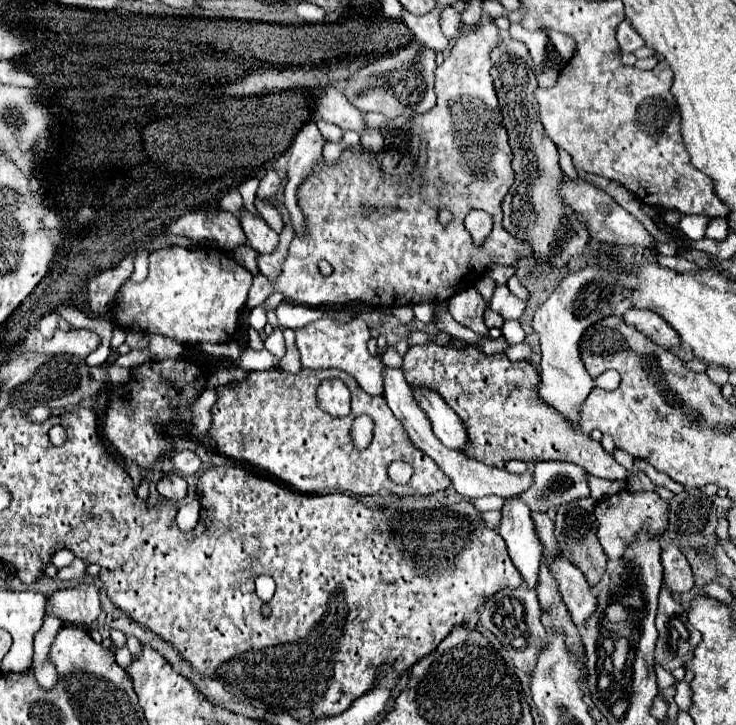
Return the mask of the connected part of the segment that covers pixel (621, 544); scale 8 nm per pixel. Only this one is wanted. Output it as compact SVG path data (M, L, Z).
M621 491L617 495L599 501L595 507L595 517L599 521L597 537L601 541L601 547L609 559L617 561L621 559L625 547L635 539L635 533L641 527L649 525L651 535L663 535L663 531L667 529L667 503L655 491L641 491L641 493Z

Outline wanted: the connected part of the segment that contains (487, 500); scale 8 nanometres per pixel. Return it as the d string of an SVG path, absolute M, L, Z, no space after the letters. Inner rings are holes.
M489 495L489 497L481 497L481 499L475 499L475 501L473 501L473 505L475 505L481 513L493 511L493 509L501 509L503 503L505 503L505 499L503 499L503 497L497 497L497 495Z

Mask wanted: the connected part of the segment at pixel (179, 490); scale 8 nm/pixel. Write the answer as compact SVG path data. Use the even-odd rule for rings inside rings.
M165 473L161 481L157 481L157 491L169 501L183 501L187 495L187 483L177 473Z

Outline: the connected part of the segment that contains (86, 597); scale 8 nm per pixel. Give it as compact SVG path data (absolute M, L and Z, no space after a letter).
M77 585L71 589L63 589L53 593L47 599L47 613L59 615L65 623L75 625L91 625L101 611L99 591L95 585Z

